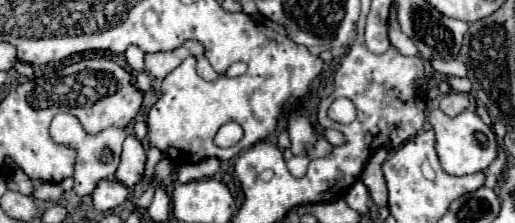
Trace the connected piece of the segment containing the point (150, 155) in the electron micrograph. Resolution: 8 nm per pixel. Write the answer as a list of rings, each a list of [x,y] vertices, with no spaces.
[[[151,147],[151,149],[147,151],[147,167],[145,167],[145,177],[147,177],[147,179],[153,175],[155,165],[157,165],[163,157],[165,157],[165,155],[163,155],[159,149],[155,149],[155,147]]]

